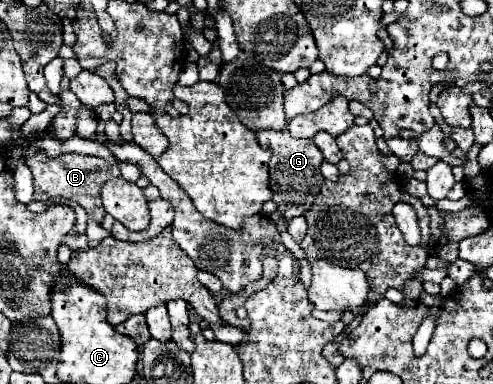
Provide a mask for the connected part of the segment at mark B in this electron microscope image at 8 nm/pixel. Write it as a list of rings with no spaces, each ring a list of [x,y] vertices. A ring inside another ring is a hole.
[[[38,150],[32,156],[26,156],[24,162],[34,176],[34,200],[48,200],[52,196],[64,196],[64,198],[76,200],[86,210],[88,218],[102,224],[106,210],[100,204],[100,188],[110,178],[120,176],[120,170],[114,164],[108,164],[106,160],[100,160],[100,158],[82,156],[82,154],[60,154],[56,158],[48,158],[42,150]]]

